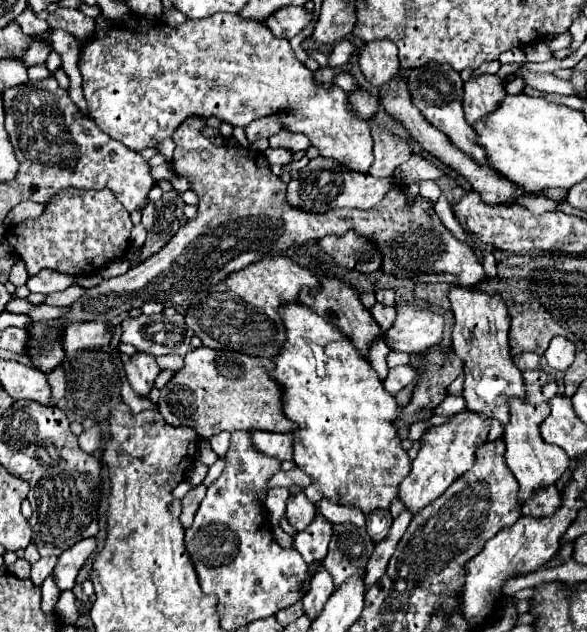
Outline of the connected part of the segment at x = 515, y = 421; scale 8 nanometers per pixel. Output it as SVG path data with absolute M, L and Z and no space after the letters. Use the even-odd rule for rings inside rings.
M526 370L524 380L528 386L528 402L512 402L510 408L510 424L508 430L504 430L504 442L506 442L506 464L510 472L516 476L520 490L518 500L524 504L524 500L530 500L538 490L548 488L556 484L556 480L566 472L570 458L560 450L558 446L552 446L542 440L540 436L540 424L548 416L548 400L558 392L558 386L550 374L544 370Z

